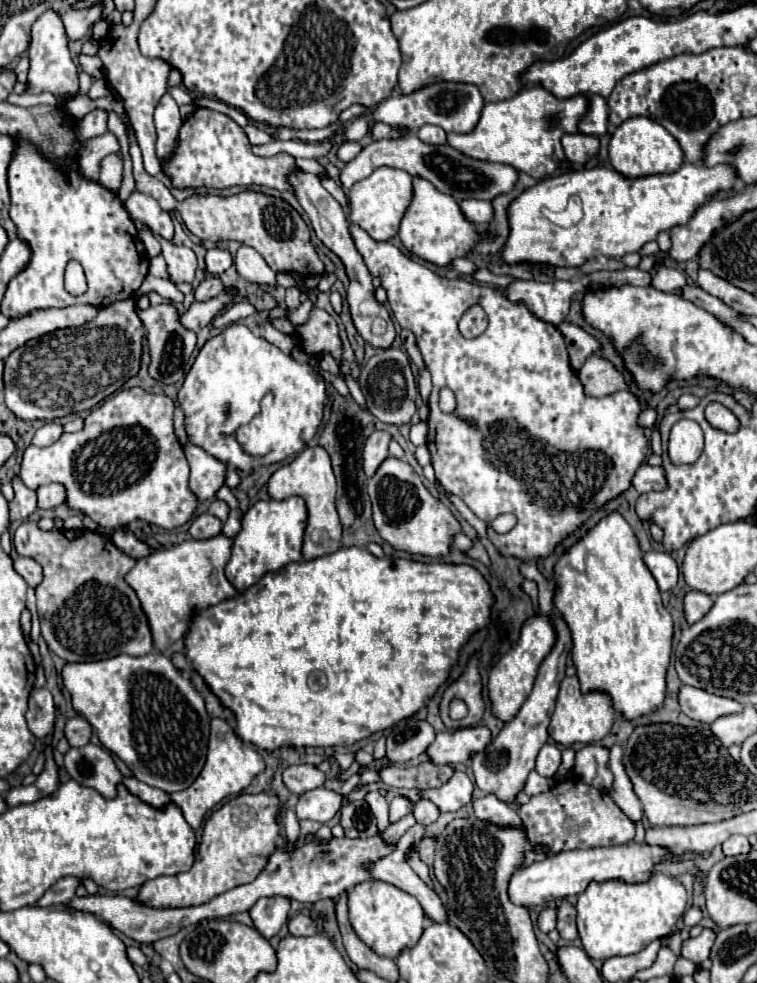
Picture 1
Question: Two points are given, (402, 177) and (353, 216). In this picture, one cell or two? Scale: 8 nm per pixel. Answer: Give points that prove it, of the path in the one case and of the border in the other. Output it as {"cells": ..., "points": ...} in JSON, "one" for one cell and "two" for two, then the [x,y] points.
{"cells":"one","points":[[399,192]]}

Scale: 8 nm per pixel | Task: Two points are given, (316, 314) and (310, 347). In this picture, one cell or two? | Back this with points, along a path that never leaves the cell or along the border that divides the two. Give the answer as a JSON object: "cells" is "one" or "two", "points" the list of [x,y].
{"cells":"one","points":[[310,331]]}

